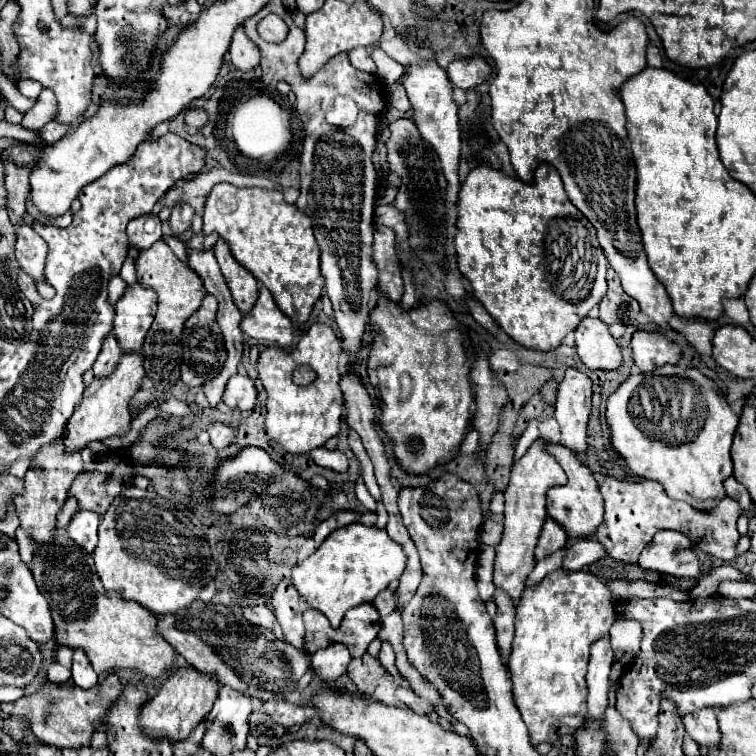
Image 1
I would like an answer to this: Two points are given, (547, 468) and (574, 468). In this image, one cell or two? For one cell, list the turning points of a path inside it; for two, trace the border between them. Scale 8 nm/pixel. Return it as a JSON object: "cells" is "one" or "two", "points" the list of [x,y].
{"cells":"two","points":[[548,441],[545,446],[547,454],[550,454],[557,460],[566,474],[566,483],[553,486],[547,492],[546,509],[548,517]]}

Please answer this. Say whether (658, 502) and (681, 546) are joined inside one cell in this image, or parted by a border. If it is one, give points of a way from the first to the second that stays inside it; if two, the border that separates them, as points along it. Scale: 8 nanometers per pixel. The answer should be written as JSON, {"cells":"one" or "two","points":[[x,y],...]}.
{"cells":"two","points":[[649,544],[659,530],[678,530],[678,533],[683,533],[687,538],[691,539],[692,545],[697,548],[699,553]]}

